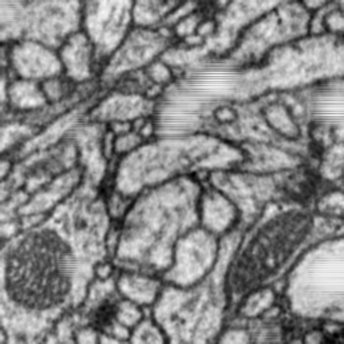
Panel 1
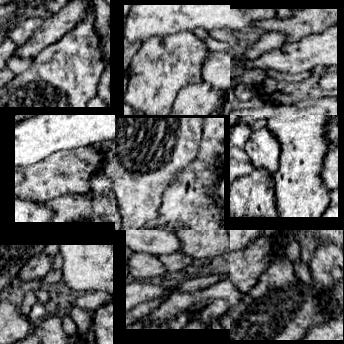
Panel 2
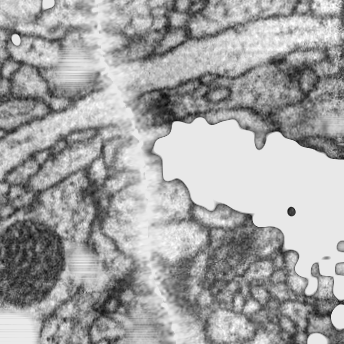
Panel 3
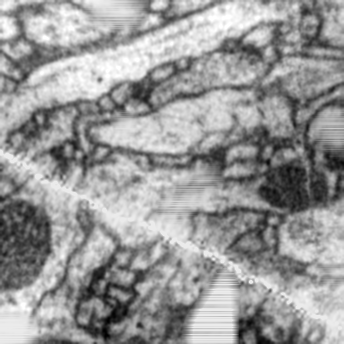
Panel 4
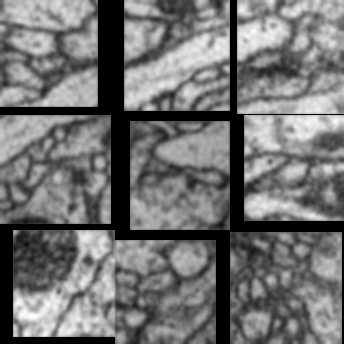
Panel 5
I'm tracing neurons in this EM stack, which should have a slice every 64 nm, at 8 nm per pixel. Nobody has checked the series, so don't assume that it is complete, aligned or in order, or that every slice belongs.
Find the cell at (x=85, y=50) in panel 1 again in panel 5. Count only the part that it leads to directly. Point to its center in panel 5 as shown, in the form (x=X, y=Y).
(x=133, y=39)

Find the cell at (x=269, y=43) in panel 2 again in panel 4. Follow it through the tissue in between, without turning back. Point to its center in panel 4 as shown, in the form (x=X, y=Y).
(x=150, y=21)

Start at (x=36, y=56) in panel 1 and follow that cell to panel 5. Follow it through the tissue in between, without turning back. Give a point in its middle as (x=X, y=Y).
(x=40, y=45)

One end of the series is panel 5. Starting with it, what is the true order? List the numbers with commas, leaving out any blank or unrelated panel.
5, 4, 3, 2, 1

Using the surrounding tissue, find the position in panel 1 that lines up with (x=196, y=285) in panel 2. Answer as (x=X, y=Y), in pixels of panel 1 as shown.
(x=89, y=115)

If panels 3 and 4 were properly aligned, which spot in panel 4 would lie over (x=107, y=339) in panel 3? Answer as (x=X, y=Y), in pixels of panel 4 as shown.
(x=93, y=321)

